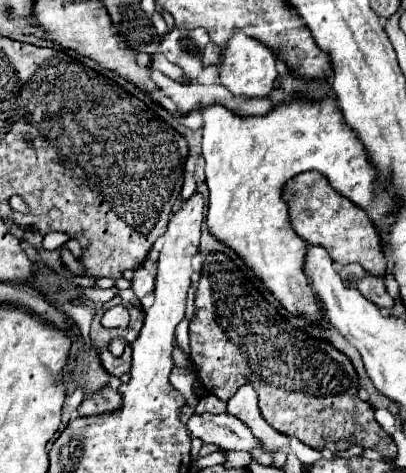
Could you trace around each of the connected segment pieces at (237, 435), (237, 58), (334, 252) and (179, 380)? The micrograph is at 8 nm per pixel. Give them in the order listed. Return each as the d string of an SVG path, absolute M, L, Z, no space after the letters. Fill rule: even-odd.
M230 413L192 415L186 427L190 437L198 437L204 443L214 443L220 449L248 453L252 453L254 449L264 449L260 441L256 441L252 431L240 419L230 417Z
M242 33L232 35L224 49L222 69L220 69L220 81L224 83L224 87L228 87L228 91L236 97L266 97L272 91L274 79L276 79L274 53L252 37L246 37Z
M316 171L296 175L284 185L282 199L288 205L292 229L304 241L312 245L324 245L334 263L360 263L364 269L368 269L368 273L374 273L378 277L386 275L386 257L374 223L370 221L364 209L334 191L324 175Z
M172 371L172 375L170 375L170 383L172 383L172 387L174 389L178 389L182 395L184 395L184 399L186 399L186 405L190 405L190 407L196 407L198 405L198 397L194 395L194 389L192 389L192 377L190 375L186 375L186 373L182 373L182 371Z

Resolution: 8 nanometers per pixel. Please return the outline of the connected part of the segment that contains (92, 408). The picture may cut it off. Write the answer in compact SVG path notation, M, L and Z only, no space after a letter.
M108 387L102 389L100 393L86 397L78 409L80 417L88 417L88 415L100 415L100 413L114 413L116 409L120 409L122 405L122 397L116 391L110 391Z

